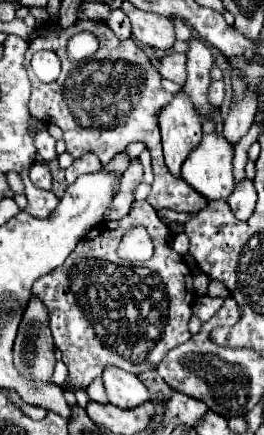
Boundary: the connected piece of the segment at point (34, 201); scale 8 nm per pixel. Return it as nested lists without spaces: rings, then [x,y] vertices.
[[[22,175],[22,181],[24,181],[24,195],[28,197],[28,207],[26,211],[34,217],[48,217],[56,205],[58,205],[58,197],[52,193],[52,191],[44,191],[44,189],[38,189],[30,183],[28,175]]]

